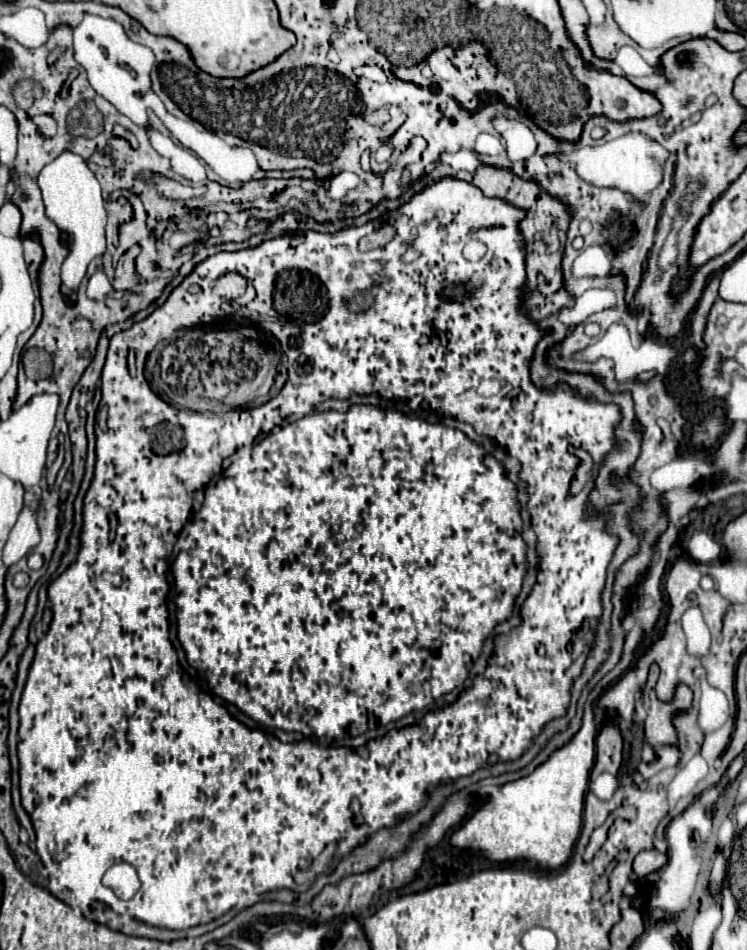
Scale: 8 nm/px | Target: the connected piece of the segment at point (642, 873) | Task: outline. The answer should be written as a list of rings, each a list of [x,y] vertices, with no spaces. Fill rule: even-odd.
[[[641,850],[635,860],[633,860],[633,872],[637,874],[637,878],[645,878],[651,872],[661,870],[667,864],[667,854],[653,850]]]

